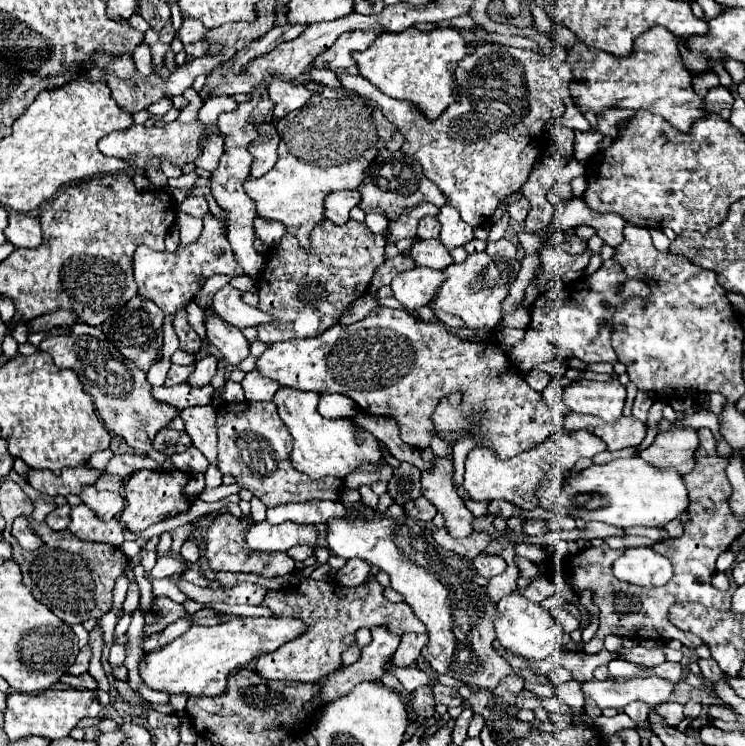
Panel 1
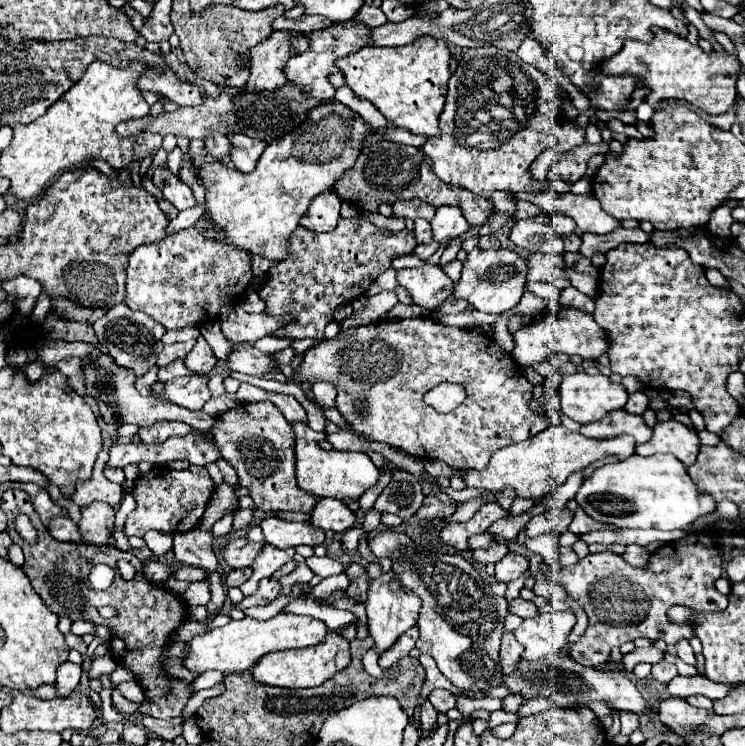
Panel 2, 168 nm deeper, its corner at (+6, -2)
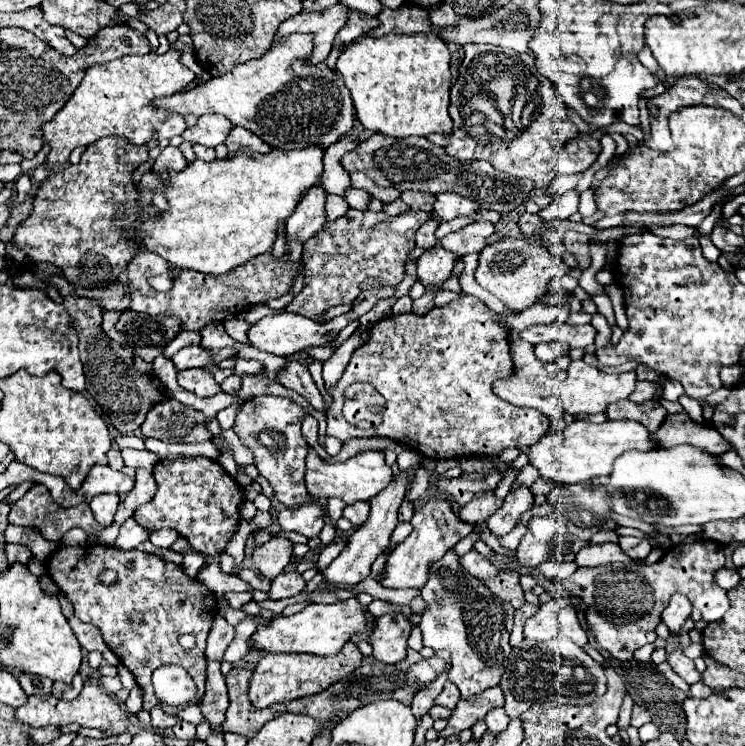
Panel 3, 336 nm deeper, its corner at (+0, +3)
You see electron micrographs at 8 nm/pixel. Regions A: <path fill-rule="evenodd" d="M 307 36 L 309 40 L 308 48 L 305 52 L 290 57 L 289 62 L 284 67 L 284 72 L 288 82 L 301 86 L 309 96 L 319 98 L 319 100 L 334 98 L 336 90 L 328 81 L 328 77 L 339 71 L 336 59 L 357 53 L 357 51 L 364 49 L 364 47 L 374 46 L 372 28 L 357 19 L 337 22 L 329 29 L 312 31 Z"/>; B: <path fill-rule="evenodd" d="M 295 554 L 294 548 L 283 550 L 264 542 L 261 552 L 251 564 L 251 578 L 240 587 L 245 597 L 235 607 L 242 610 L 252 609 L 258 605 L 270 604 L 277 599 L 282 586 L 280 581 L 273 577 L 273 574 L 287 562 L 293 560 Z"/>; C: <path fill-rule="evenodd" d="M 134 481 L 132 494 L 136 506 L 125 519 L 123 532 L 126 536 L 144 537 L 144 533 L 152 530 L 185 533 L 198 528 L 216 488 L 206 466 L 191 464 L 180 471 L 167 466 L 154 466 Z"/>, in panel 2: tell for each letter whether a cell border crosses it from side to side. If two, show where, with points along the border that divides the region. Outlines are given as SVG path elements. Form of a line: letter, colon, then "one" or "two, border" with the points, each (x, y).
A: one
B: two, border (272, 576), (265, 577), (258, 584), (255, 592), (245, 596)
C: one

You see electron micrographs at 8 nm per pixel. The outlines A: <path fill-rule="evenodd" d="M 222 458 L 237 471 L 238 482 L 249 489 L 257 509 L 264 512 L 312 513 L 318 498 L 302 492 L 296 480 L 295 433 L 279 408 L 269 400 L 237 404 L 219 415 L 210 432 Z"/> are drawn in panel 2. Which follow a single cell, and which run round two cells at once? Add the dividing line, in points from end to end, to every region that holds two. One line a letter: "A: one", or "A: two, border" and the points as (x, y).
A: one

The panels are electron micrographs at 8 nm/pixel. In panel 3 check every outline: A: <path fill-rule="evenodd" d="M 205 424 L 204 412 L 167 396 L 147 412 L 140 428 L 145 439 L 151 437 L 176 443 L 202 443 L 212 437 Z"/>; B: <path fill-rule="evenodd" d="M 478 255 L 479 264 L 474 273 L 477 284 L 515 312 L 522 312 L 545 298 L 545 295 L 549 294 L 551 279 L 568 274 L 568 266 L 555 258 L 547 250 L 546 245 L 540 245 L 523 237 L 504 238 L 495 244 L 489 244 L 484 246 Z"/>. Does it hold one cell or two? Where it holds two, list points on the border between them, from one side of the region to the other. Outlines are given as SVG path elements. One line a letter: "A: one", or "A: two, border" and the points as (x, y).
A: one
B: one

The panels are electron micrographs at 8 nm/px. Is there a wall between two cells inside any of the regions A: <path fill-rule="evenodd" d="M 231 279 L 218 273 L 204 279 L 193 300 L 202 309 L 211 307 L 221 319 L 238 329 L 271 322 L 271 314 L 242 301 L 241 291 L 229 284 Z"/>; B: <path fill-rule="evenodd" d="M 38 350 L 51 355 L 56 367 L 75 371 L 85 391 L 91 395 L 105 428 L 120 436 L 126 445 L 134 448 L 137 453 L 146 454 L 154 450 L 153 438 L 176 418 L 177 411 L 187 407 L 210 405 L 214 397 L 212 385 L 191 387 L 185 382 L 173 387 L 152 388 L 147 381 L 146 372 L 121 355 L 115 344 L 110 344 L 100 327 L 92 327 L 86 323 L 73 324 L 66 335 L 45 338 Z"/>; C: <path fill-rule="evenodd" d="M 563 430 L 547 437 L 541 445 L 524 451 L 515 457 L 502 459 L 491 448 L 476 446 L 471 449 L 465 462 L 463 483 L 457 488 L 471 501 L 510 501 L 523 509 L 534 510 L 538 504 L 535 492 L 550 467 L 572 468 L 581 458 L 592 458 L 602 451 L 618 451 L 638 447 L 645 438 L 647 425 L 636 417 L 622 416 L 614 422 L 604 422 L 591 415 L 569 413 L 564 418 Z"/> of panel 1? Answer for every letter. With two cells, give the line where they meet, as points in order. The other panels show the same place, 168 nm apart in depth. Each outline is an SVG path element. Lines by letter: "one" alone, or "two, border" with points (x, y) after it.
A: two, border (228, 284), (223, 286), (212, 297), (211, 306)
B: two, border (152, 388), (150, 394), (157, 401), (172, 406), (177, 410)
C: two, border (563, 431), (588, 430), (595, 434), (607, 449)

